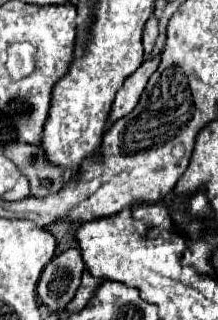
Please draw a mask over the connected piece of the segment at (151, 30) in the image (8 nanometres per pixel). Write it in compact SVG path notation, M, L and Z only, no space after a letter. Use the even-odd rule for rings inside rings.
M151 17L151 19L147 19L145 31L143 31L143 47L145 47L147 55L151 53L155 39L157 39L157 17Z

